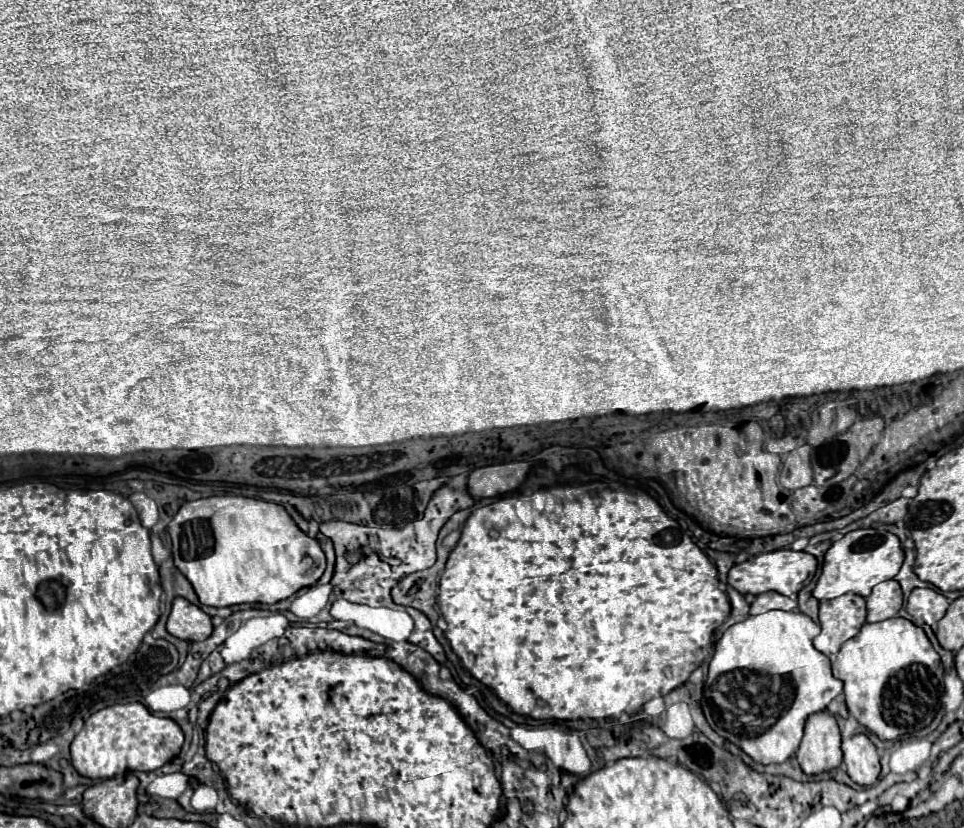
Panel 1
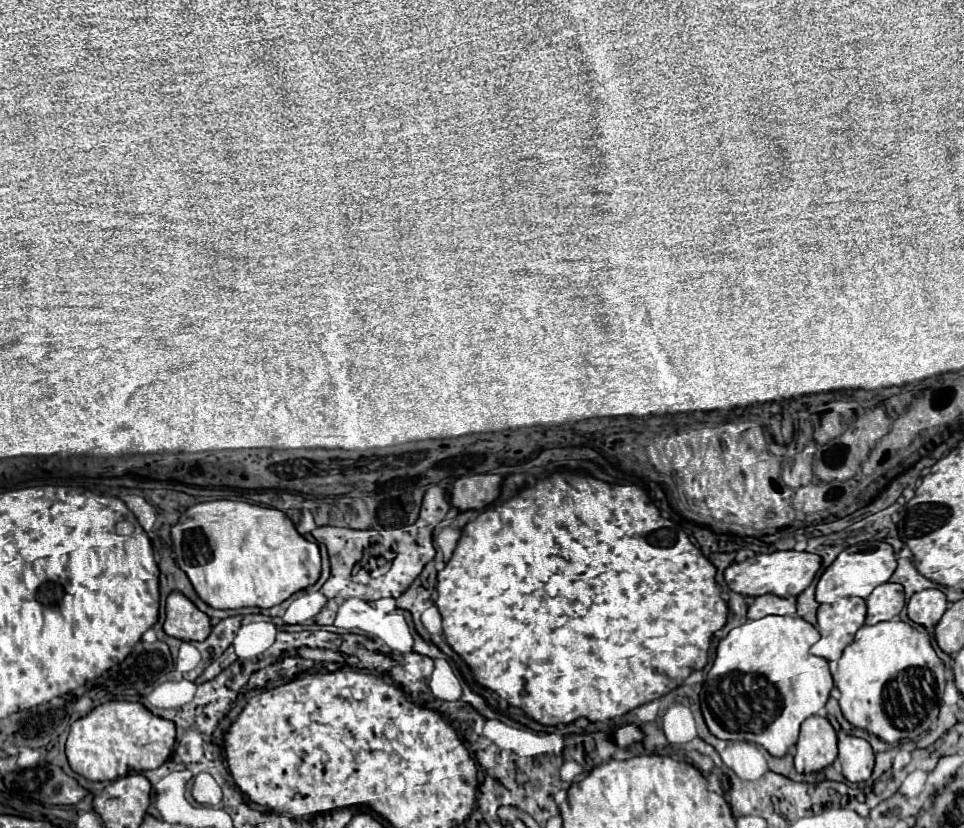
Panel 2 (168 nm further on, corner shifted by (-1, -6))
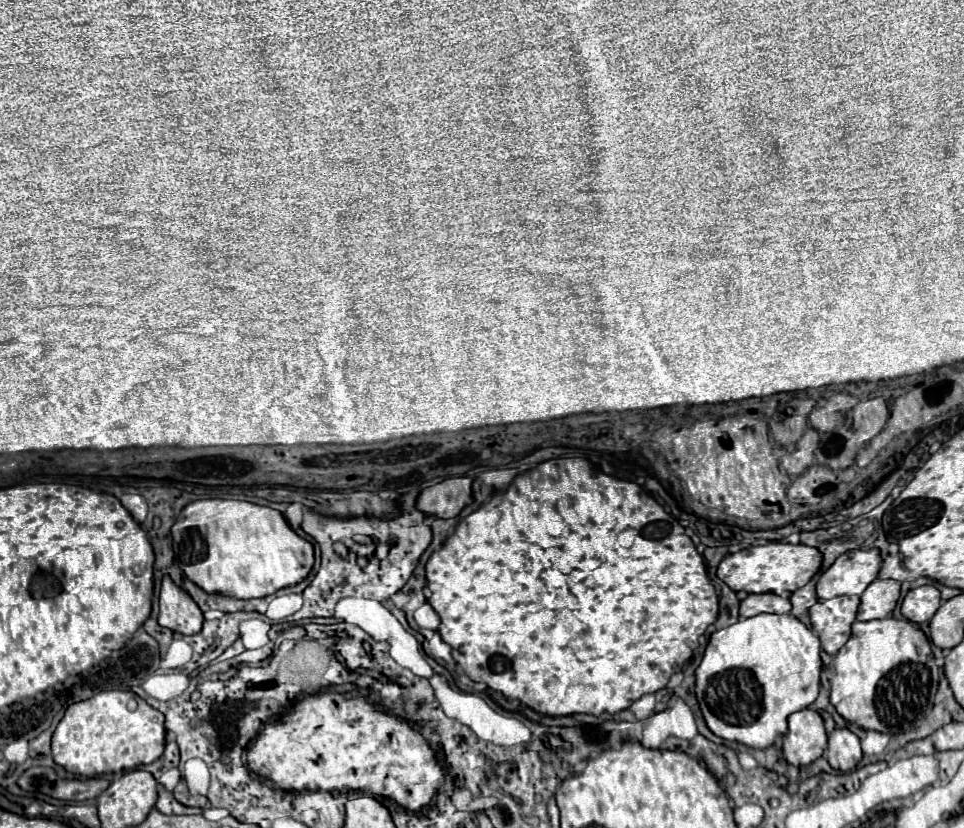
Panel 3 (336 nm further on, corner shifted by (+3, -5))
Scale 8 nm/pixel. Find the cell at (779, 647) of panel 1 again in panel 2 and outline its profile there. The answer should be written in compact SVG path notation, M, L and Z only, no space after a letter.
M767 615L763 619L747 621L731 629L729 635L719 641L717 657L701 689L701 709L709 731L725 741L757 743L773 757L783 757L787 749L797 743L799 725L827 703L833 689L829 663L823 657L809 653L815 641L819 641L819 631L797 615Z

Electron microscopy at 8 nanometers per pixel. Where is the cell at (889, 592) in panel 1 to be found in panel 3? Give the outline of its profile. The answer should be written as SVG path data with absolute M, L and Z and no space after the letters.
M897 580L871 582L867 586L867 590L861 594L857 620L887 618L899 600L899 588L901 588L901 582L897 582Z

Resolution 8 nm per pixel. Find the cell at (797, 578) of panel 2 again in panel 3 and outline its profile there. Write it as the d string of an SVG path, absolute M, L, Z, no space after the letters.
M769 542L765 546L753 546L747 550L741 550L737 554L729 554L721 560L717 568L719 580L723 580L733 592L745 590L749 594L791 594L797 588L805 586L819 570L821 566L821 552L817 548L805 546L805 544L785 544L785 542Z

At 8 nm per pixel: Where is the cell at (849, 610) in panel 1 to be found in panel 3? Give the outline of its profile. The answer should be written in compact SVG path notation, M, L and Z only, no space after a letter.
M837 596L811 608L811 628L827 654L837 654L851 636L851 624L859 608L859 596Z

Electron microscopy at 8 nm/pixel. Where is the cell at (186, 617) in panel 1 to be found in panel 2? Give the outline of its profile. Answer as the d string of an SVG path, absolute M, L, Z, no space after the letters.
M171 593L167 597L167 619L163 629L167 635L177 637L181 641L205 641L211 633L209 617L199 611L183 593Z

